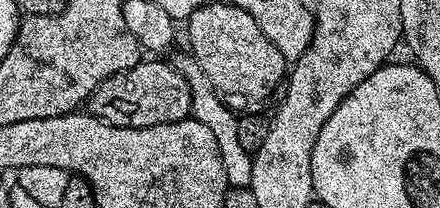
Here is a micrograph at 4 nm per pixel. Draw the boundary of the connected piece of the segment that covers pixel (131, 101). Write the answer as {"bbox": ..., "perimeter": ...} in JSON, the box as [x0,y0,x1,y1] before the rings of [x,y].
{"bbox":[88,59,191,129],"perimeter":[[[163,59],[151,60],[155,61],[140,60],[133,67],[103,80],[88,97],[88,112],[100,121],[107,121],[113,126],[129,126],[132,129],[188,120],[191,117],[191,89],[187,85],[187,80],[175,70],[174,64],[167,62],[166,65]]]}

